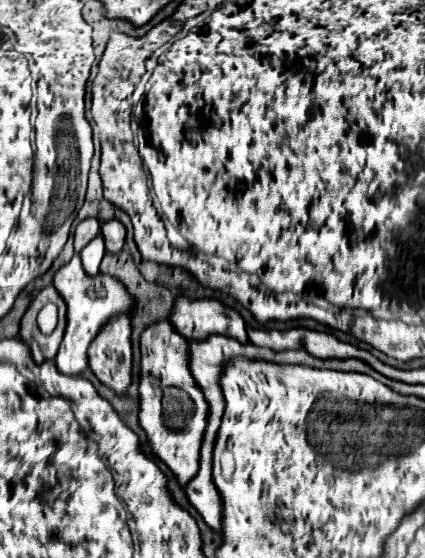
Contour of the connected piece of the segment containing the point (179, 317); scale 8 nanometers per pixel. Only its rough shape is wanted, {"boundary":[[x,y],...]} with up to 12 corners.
{"boundary":[[177,296],[167,320],[185,340],[247,342],[239,312]]}

